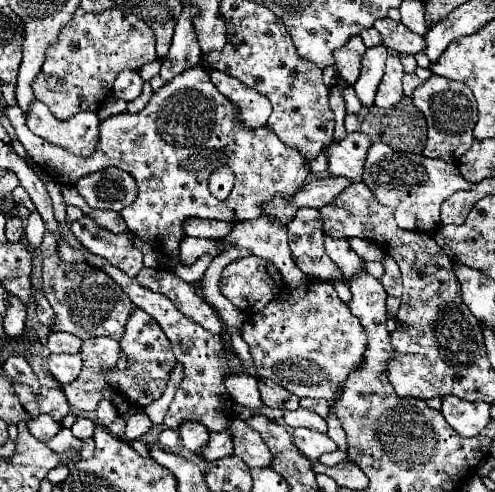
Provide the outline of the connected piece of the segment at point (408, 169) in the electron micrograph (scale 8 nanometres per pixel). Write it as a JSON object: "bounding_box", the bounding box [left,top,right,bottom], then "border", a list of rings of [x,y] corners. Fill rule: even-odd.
{"bounding_box":[364,143,476,235],"border":[[[374,143],[370,147],[364,167],[364,183],[370,187],[370,191],[374,191],[376,199],[382,205],[394,209],[398,227],[430,235],[434,235],[440,227],[440,205],[452,193],[476,187],[476,183],[470,183],[462,177],[458,165],[454,163],[430,159],[416,153],[400,153],[384,143]]]}

